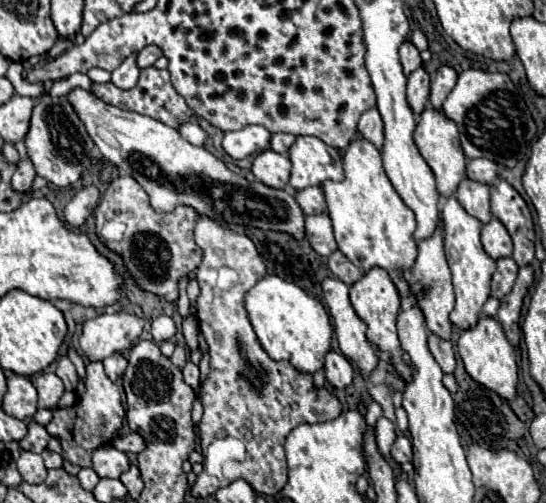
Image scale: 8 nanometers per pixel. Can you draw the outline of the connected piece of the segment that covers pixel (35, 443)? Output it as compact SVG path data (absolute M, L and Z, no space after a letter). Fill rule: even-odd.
M34 421L28 423L28 435L20 441L20 447L24 451L32 451L32 453L42 453L48 445L50 435L46 433L46 429Z

